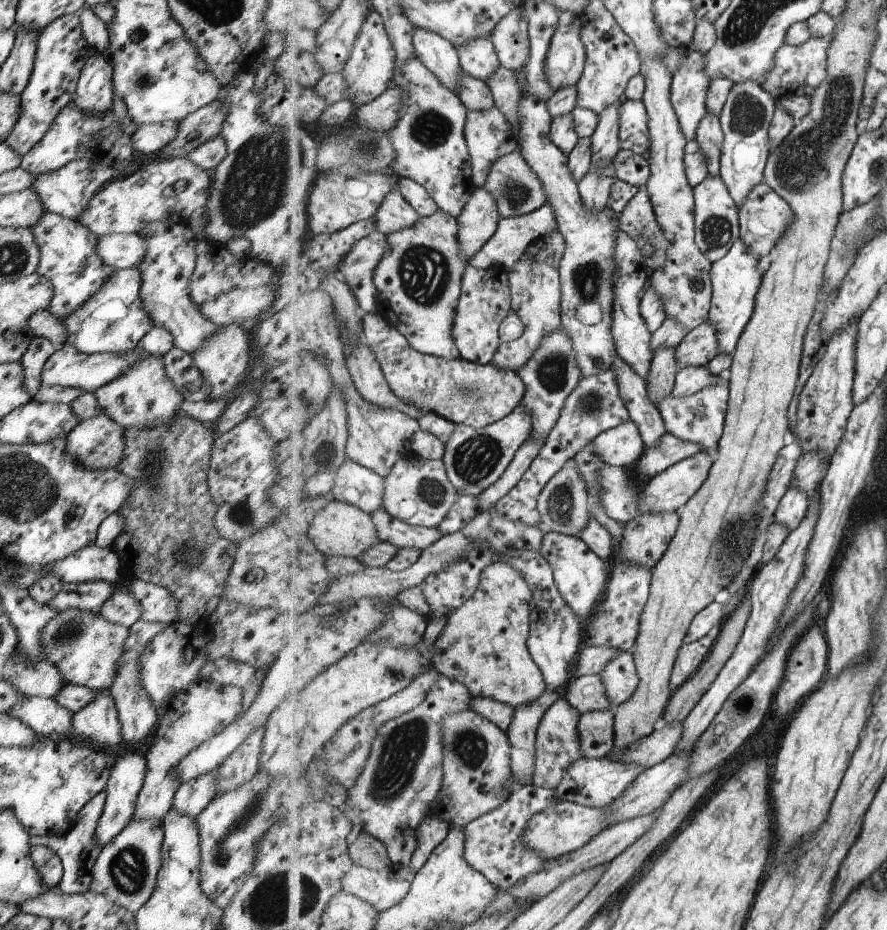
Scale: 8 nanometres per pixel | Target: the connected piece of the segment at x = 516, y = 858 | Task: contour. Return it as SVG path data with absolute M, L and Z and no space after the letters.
M527 785L515 791L499 808L480 816L466 826L465 858L471 867L482 872L497 889L509 890L529 875L545 870L555 859L545 859L522 843L522 834L536 814L561 803L554 790Z

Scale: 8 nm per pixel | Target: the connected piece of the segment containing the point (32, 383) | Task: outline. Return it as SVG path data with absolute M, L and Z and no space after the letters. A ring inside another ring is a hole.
M34 335L28 342L25 352L22 352L20 363L24 372L24 387L33 396L40 387L40 372L43 363L53 354L57 346L53 346L50 340Z

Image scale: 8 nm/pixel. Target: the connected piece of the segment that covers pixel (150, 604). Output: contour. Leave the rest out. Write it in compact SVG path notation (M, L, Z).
M130 579L127 582L126 590L139 601L142 608L139 619L165 624L175 621L178 603L164 588L141 579Z

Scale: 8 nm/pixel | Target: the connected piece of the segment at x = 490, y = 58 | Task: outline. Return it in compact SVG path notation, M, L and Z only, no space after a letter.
M479 37L461 45L458 55L464 72L485 82L501 65L490 37Z

